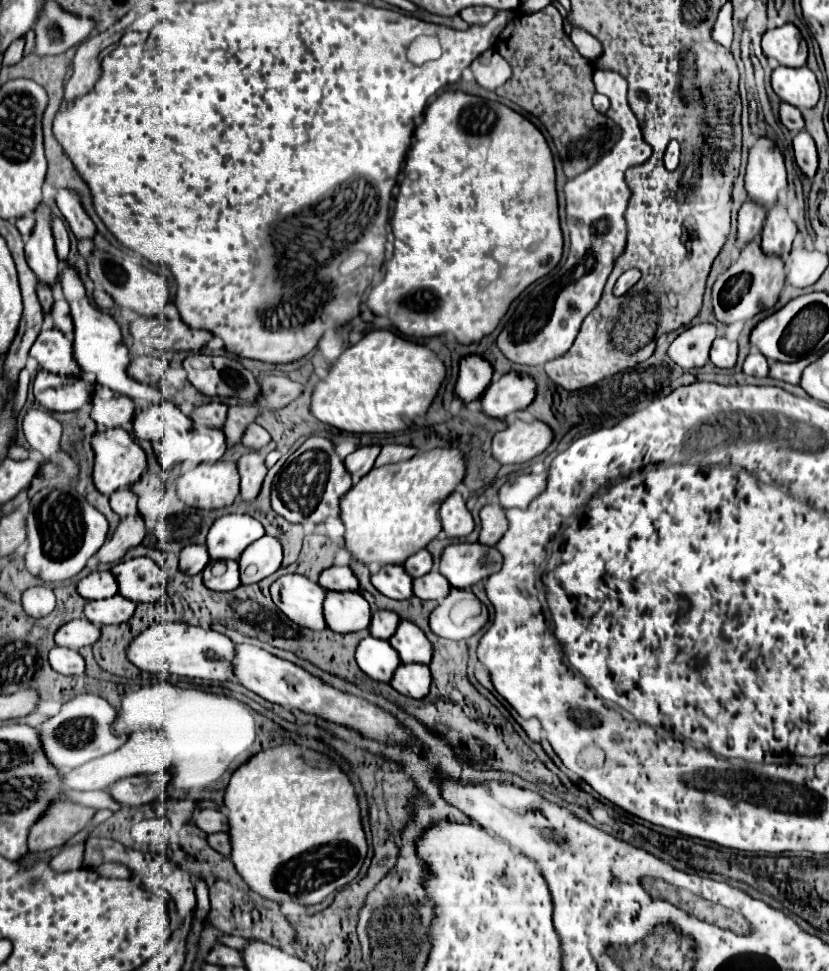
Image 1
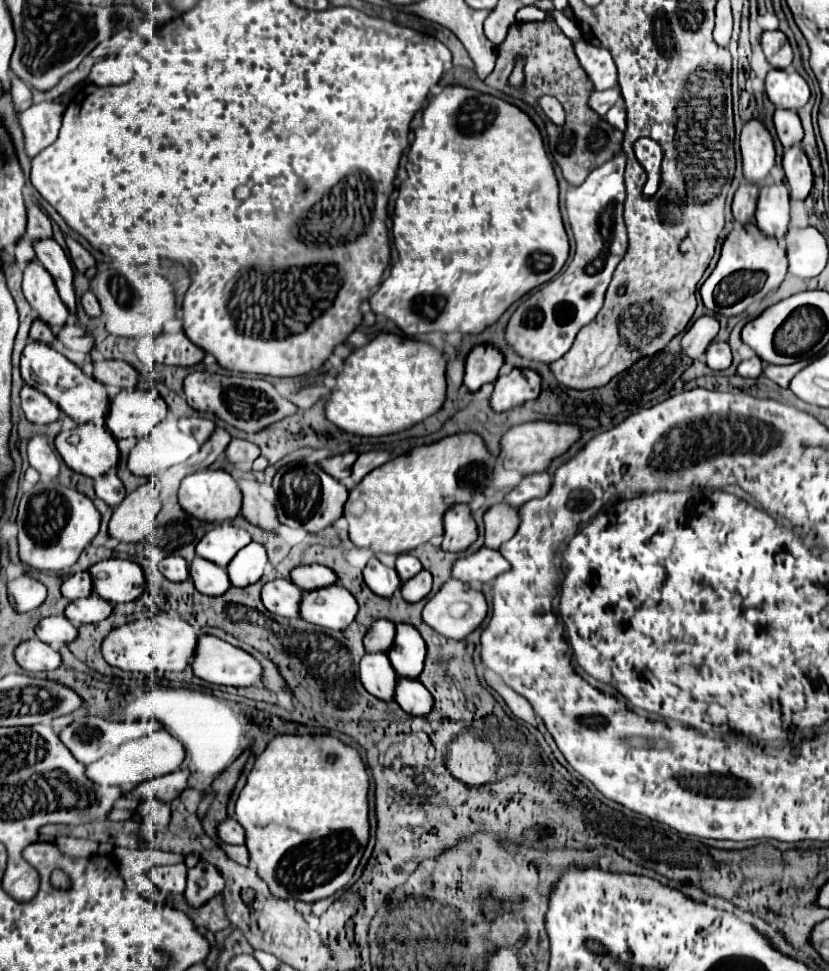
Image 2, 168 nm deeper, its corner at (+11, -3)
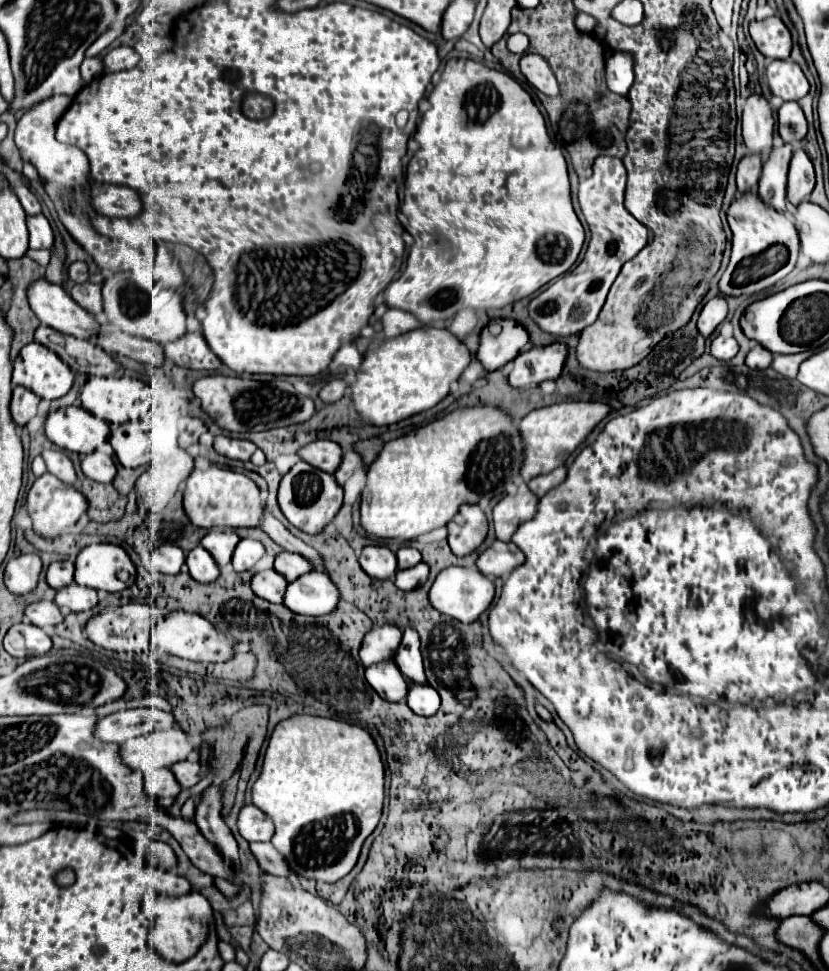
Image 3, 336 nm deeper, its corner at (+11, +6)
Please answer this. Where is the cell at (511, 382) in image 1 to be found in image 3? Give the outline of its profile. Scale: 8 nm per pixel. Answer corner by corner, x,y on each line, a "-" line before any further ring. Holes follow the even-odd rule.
555,342
547,346
535,346
527,352
521,352
513,364
513,372
509,374
511,386
535,386
543,380
555,380
559,378
565,360
567,360
569,346

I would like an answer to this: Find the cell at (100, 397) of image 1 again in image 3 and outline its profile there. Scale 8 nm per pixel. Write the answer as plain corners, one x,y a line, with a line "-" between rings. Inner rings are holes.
31,342
19,352
21,364
13,366
11,382
25,386
43,400
65,396
73,384
73,372
45,346

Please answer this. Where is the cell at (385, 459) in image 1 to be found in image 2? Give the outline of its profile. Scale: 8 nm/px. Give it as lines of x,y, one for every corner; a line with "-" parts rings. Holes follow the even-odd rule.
369,451
369,453
361,453
357,463
353,465
353,481
359,483
367,473
371,473
375,467
387,463
391,459
391,453
387,451

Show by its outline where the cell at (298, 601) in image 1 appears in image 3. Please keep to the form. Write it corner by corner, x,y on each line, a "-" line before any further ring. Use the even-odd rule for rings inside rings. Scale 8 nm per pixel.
263,570
263,572
257,572
253,574
251,578
251,590
255,596
267,600
267,602
283,602
283,594
285,594
285,586
287,586
287,580
277,574
275,570

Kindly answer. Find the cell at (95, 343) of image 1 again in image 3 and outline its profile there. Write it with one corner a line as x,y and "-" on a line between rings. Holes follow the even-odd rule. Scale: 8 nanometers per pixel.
43,214
27,216
29,228
29,248
51,248
53,246
53,230

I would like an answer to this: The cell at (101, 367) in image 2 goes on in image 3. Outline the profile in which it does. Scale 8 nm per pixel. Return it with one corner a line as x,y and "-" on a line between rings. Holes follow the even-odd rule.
39,326
35,332
35,342
41,342
49,350
53,350
73,372
91,376
109,376
117,370
117,362
103,348
69,336
65,336
65,348
61,348
49,342
51,334
53,330
49,330
49,326

